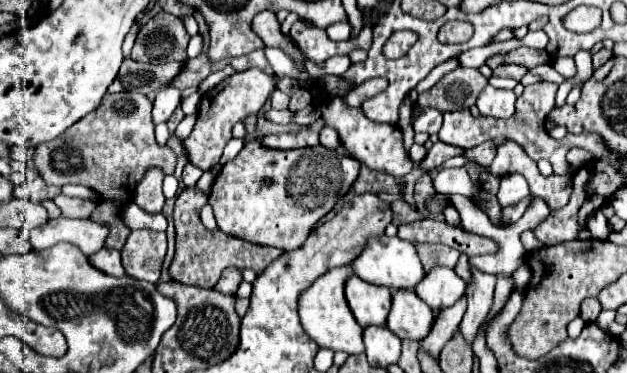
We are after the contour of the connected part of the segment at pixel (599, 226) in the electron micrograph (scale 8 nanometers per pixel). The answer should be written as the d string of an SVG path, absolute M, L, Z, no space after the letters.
M598 209L598 211L594 211L592 215L590 215L590 219L588 219L588 231L592 233L592 237L594 239L608 239L608 235L610 235L610 229L608 229L608 219L604 217L604 213Z

